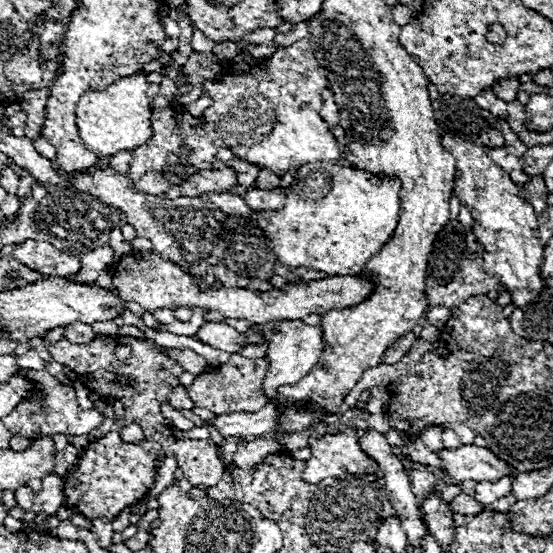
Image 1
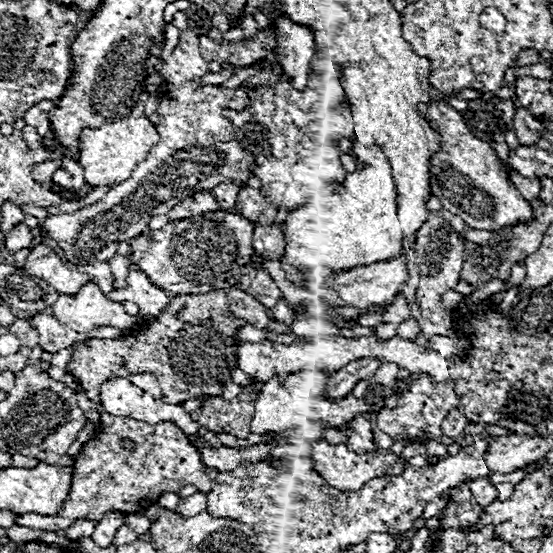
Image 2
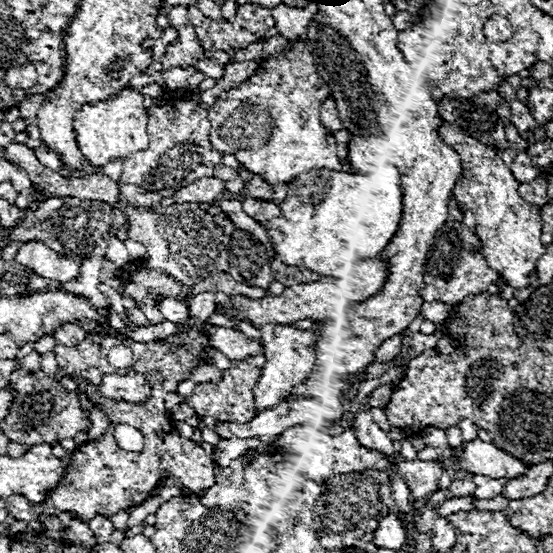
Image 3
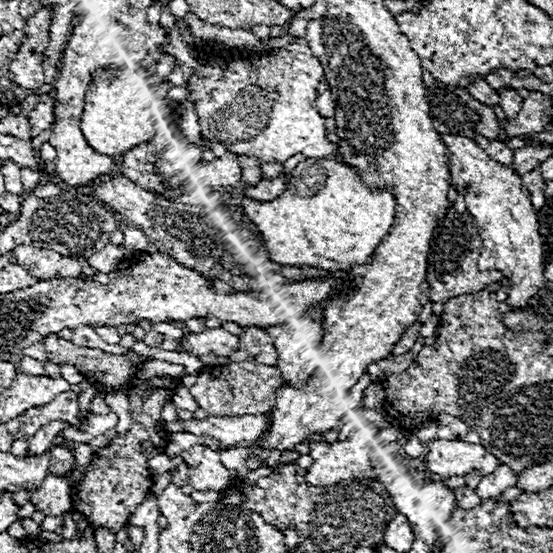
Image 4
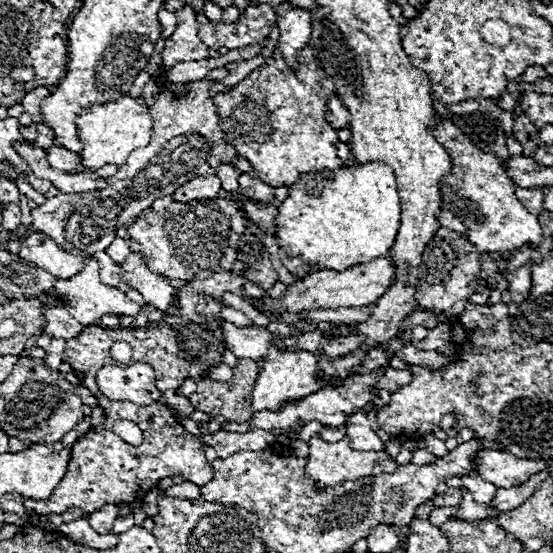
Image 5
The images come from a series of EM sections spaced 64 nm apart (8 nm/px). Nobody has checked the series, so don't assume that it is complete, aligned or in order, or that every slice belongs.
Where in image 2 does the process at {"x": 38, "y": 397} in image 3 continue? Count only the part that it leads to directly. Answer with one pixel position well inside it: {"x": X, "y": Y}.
{"x": 41, "y": 418}

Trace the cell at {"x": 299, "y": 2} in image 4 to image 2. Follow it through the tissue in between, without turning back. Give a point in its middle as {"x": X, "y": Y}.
{"x": 296, "y": 43}

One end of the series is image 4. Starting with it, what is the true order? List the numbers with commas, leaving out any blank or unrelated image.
4, 1, 3, 5, 2

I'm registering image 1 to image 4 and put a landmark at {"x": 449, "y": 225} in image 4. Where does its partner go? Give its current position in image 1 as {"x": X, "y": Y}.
{"x": 452, "y": 229}

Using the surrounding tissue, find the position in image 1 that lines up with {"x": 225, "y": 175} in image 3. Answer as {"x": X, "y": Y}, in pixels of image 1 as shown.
{"x": 227, "y": 170}

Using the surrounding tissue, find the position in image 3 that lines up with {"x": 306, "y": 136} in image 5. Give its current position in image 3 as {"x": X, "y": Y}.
{"x": 304, "y": 141}

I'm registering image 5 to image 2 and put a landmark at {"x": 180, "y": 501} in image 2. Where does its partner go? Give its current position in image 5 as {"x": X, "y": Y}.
{"x": 177, "y": 487}

